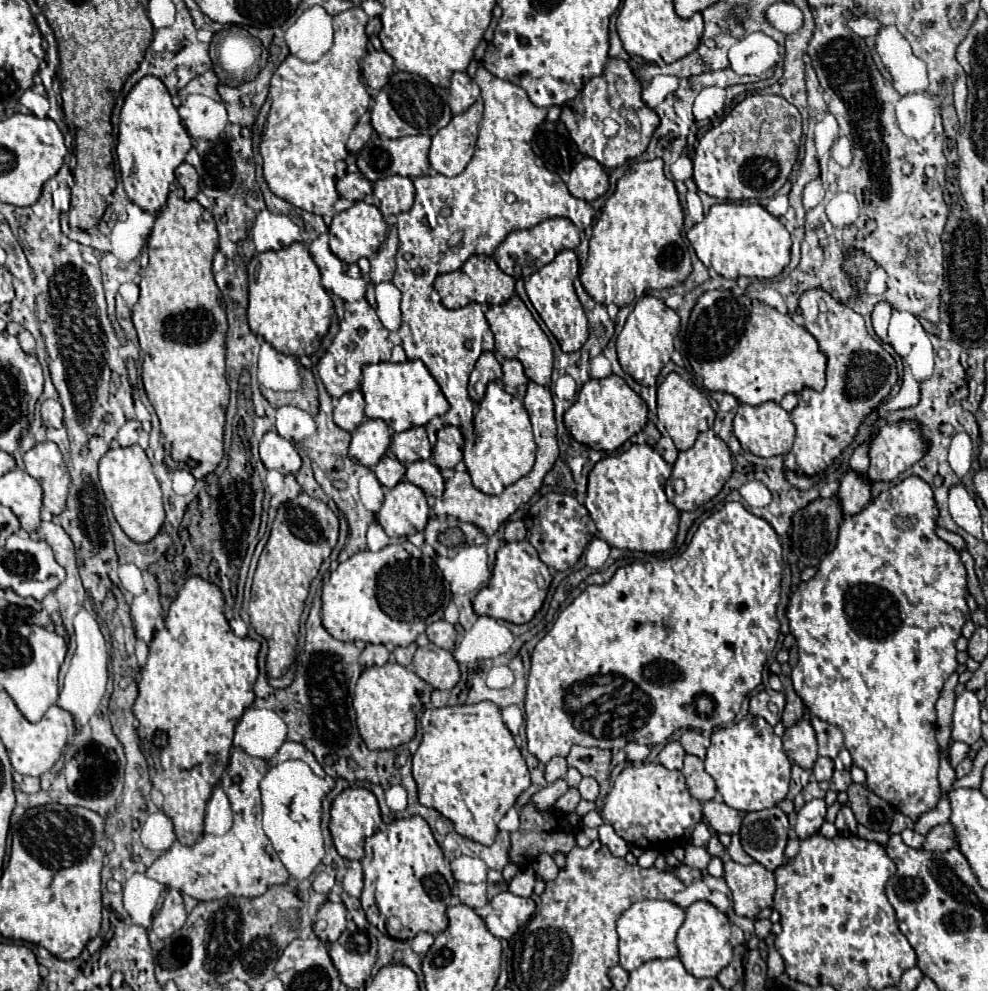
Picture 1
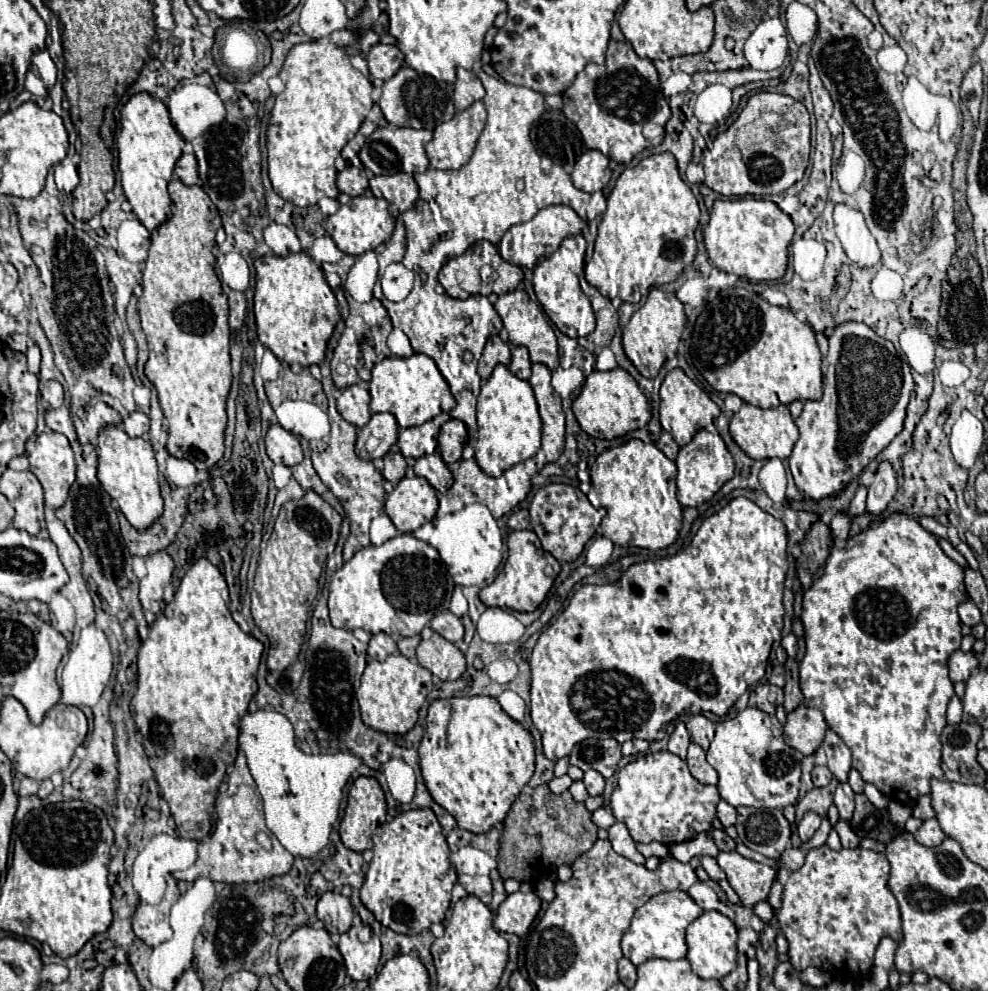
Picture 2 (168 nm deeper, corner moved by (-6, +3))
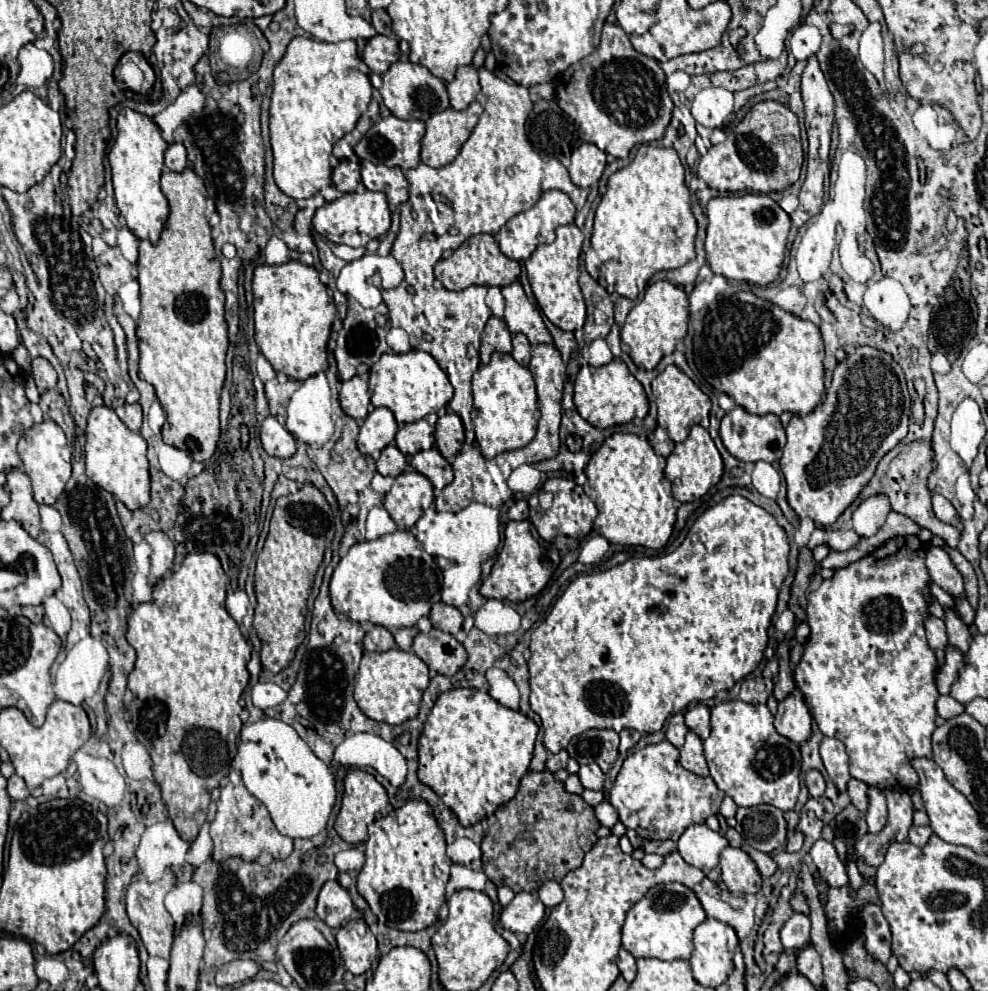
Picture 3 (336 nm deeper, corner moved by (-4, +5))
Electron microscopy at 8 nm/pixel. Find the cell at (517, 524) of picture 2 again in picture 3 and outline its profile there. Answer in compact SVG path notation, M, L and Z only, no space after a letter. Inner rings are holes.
M524 499L516 501L510 509L508 509L508 519L514 519L514 521L522 521L522 519L528 519L528 505Z

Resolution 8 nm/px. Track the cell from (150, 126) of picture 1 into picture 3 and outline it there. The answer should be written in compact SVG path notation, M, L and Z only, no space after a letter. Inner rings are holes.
M134 109L120 111L118 137L108 153L116 205L120 207L120 215L124 217L128 229L138 239L150 239L152 243L158 241L168 219L168 201L160 191L160 175L164 167L166 149L168 143L162 139L162 133L158 125L152 121L152 117L138 113Z

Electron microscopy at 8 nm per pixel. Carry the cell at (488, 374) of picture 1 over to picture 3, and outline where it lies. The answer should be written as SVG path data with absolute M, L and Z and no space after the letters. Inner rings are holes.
M490 317L486 323L486 329L482 333L482 347L480 347L480 361L482 365L490 363L492 353L510 353L512 351L512 335L508 331L508 325L502 319Z

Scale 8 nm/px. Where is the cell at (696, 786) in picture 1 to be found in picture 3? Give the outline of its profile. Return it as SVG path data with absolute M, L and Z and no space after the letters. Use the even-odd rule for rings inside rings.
M692 731L686 735L686 743L680 749L680 763L684 769L688 769L700 777L710 775L706 759L704 759L704 751L702 751L702 739Z

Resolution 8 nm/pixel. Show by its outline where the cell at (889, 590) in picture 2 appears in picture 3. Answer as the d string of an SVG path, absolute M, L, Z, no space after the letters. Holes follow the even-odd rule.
M898 535L894 539L884 541L882 547L874 549L872 553L864 555L862 559L850 563L848 567L836 569L834 575L830 579L824 579L820 583L820 587L816 591L812 591L808 595L808 607L806 607L806 619L810 625L810 637L808 643L804 647L804 655L800 659L800 663L794 669L794 679L796 679L796 687L800 689L800 693L804 695L804 701L808 703L814 721L818 723L820 731L828 737L834 737L838 741L844 743L846 753L850 757L850 775L866 785L878 787L878 789L910 789L910 787L918 787L918 773L912 767L910 761L918 759L918 757L932 757L932 745L930 745L930 733L936 729L936 701L940 697L938 689L936 689L936 667L938 667L938 659L936 659L936 651L930 649L928 639L926 639L926 629L924 629L924 621L926 617L930 617L930 599L934 597L930 593L930 571L926 567L926 545L916 537L916 535Z

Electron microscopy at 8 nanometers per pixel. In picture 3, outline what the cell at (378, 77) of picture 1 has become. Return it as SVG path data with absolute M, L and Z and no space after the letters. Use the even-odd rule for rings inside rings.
M376 35L366 43L362 59L372 73L382 75L394 61L398 61L398 41L384 35Z

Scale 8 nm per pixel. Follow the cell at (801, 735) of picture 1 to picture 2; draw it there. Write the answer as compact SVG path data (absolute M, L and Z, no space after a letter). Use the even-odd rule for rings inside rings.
M800 705L786 715L784 741L802 755L812 755L824 741L826 731L828 725L824 721L822 711Z

